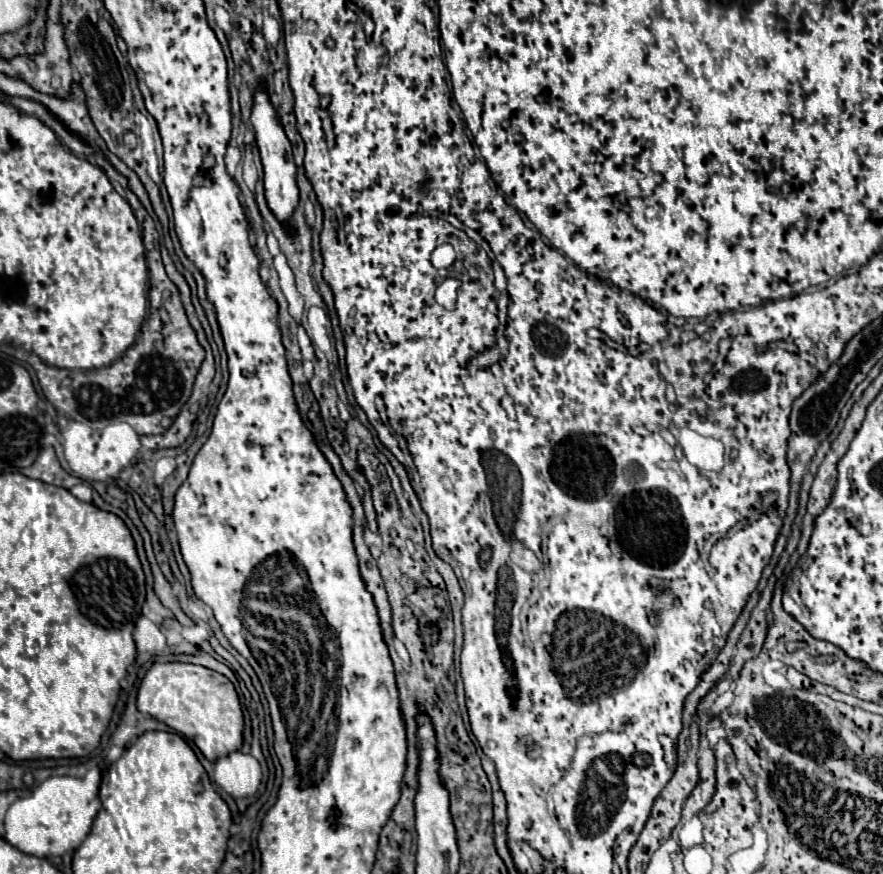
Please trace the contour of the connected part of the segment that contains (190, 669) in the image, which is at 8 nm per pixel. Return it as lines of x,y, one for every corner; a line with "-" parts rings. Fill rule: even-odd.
154,663
138,687
138,711
166,723
194,741
208,761
226,757
242,747
244,717
234,685
220,673
190,663

